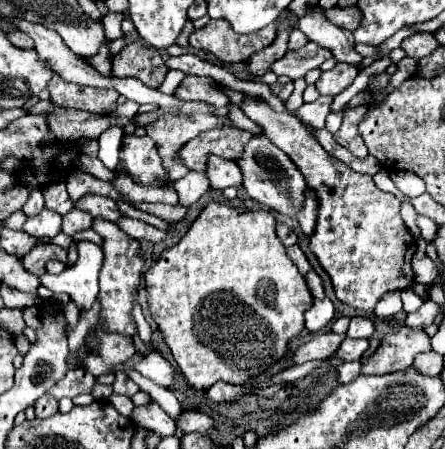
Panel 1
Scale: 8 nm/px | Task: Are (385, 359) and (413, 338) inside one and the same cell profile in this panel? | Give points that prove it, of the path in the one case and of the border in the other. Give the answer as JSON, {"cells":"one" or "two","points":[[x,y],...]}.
{"cells":"one","points":[[390,359]]}

